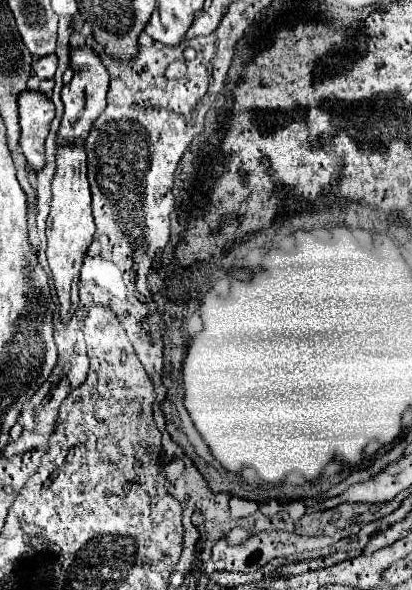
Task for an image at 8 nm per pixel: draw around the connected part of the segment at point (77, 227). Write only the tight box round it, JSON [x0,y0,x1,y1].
[47,143,95,323]

